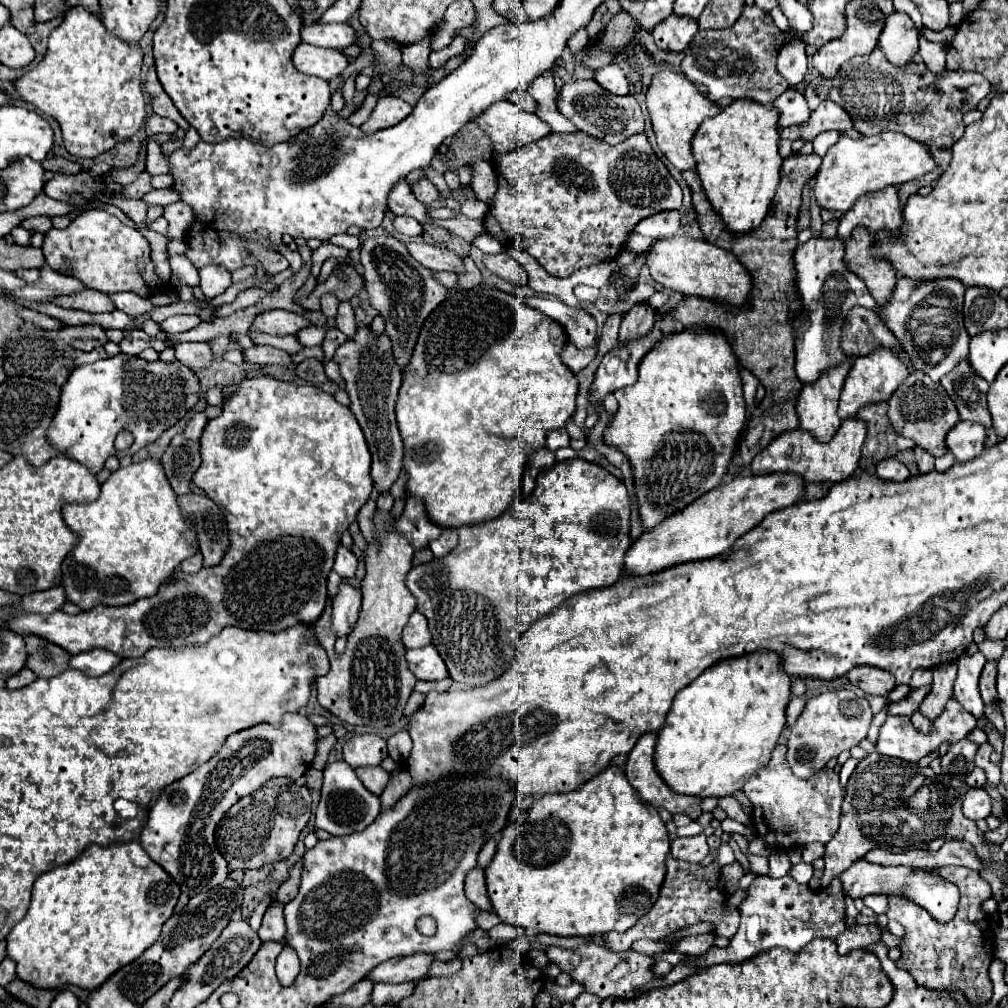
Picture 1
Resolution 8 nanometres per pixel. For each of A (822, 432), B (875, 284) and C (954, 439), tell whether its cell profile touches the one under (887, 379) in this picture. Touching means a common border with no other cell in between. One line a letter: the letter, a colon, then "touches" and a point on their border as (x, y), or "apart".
A: touches (842, 389)
B: apart
C: apart

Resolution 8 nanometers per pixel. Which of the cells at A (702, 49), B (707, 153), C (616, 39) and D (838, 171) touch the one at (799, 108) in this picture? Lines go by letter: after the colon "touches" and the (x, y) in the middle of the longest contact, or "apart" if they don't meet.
A: touches (778, 96)
B: touches (778, 118)
C: apart
D: apart

